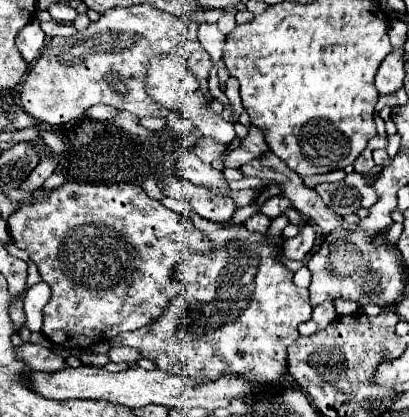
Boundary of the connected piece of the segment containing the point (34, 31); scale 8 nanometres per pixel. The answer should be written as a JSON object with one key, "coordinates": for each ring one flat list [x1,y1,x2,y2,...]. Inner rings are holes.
{"coordinates":[[33,19,19,31,17,47,19,47,21,55,27,57,27,63,31,63,31,61,37,59,39,51,43,49,43,45,45,45,45,33,43,33,39,21]]}

